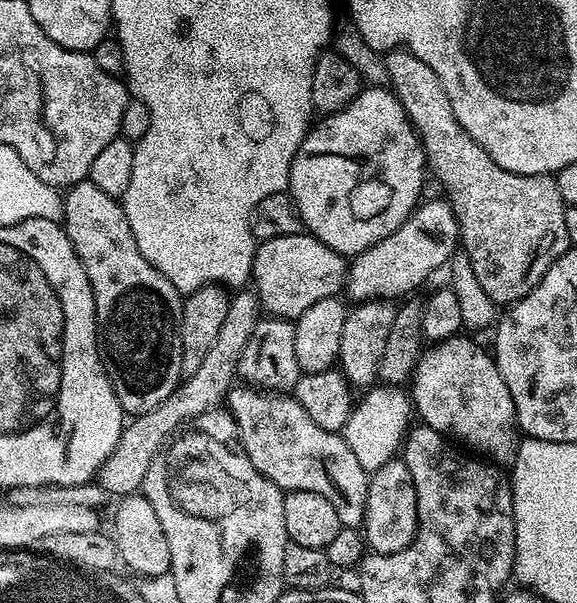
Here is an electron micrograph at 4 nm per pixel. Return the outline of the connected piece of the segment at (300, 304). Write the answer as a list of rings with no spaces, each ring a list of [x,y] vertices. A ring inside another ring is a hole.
[[[308,232],[291,236],[275,236],[261,242],[253,253],[251,286],[262,311],[275,318],[295,320],[311,304],[338,297],[347,282],[346,255],[335,252]]]

